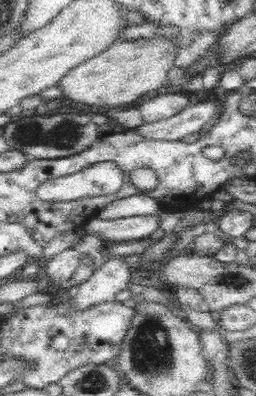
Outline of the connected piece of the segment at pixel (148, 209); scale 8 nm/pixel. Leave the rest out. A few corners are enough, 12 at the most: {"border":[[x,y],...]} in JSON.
{"border":[[147,194],[117,198],[95,215],[119,219],[154,215],[162,211],[159,202]]}

